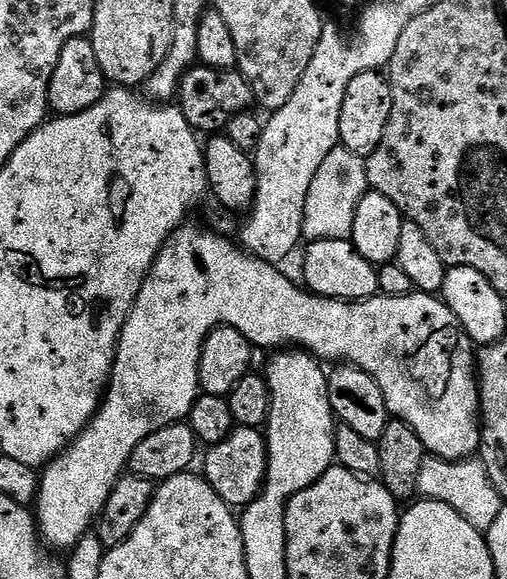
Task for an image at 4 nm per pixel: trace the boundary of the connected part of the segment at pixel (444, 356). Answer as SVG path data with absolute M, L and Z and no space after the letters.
M181 225L178 230L175 231L171 237L168 238L167 241L164 242L164 248L158 253L158 257L156 258L156 263L152 266L152 274L146 277L146 281L142 285L142 289L138 293L138 297L134 301L134 305L132 306L132 312L128 314L126 317L126 321L124 322L124 328L122 329L122 333L120 334L120 344L116 346L116 360L112 363L112 373L108 381L107 388L104 393L104 398L101 402L99 409L96 410L96 416L90 420L86 424L86 426L82 429L82 433L79 435L78 438L72 440L71 443L68 444L67 447L64 448L63 452L56 456L55 459L52 460L51 463L47 464L43 468L42 474L40 475L40 492L36 494L36 502L34 504L34 518L38 524L38 530L42 536L43 542L47 544L49 548L56 549L54 547L66 547L66 549L72 549L76 546L76 542L82 538L83 535L89 534L93 530L94 524L97 519L100 517L100 511L106 505L106 501L110 497L110 493L114 489L114 485L120 479L120 476L125 474L126 468L128 467L128 462L130 461L130 457L134 453L134 449L138 449L138 445L142 445L142 441L146 441L146 437L150 437L150 433L154 433L158 429L162 429L166 425L174 425L175 423L182 423L187 420L188 414L192 411L192 406L196 404L196 400L200 398L202 392L200 390L200 358L202 357L202 345L206 341L206 337L214 330L216 327L233 327L234 329L238 329L243 333L245 337L248 338L250 342L252 342L253 348L260 349L260 347L276 347L272 349L292 349L292 348L299 348L299 350L316 356L317 359L321 361L327 361L329 359L332 362L332 365L351 365L357 367L358 369L362 369L366 374L372 375L374 377L374 381L377 385L382 389L382 393L384 394L384 400L386 401L386 405L388 406L388 414L389 416L395 417L400 419L406 425L410 425L410 429L414 429L414 433L418 433L418 437L422 441L422 445L424 446L425 452L431 453L435 458L438 459L451 459L453 461L458 459L470 459L473 458L479 452L480 449L480 429L482 426L482 416L480 413L480 389L478 386L478 367L477 364L474 362L474 351L472 355L472 350L474 350L474 344L471 339L468 338L467 333L462 329L462 325L458 321L458 317L454 317L454 313L451 309L446 306L444 303L443 298L437 297L435 294L432 293L413 293L410 295L382 295L382 294L375 294L370 299L365 299L363 301L349 301L346 299L327 299L326 297L322 297L321 295L314 295L309 293L299 282L296 283L292 279L287 279L286 276L280 272L281 268L277 266L275 263L268 263L264 259L258 259L254 255L248 254L247 251L244 250L243 246L237 245L235 242L234 244L231 243L228 239L223 239L222 236L219 235L216 231L207 231L204 227L188 227L189 225Z

